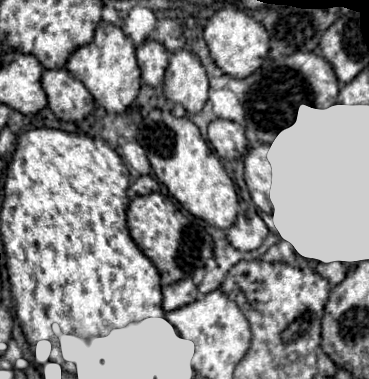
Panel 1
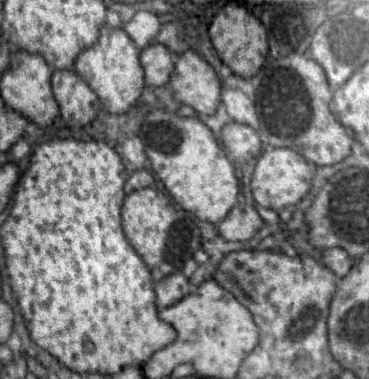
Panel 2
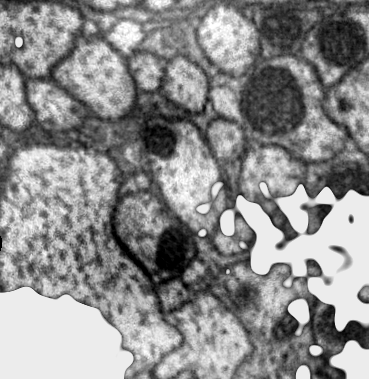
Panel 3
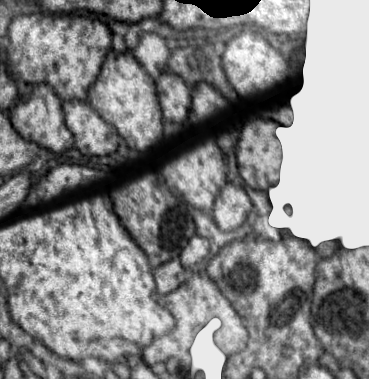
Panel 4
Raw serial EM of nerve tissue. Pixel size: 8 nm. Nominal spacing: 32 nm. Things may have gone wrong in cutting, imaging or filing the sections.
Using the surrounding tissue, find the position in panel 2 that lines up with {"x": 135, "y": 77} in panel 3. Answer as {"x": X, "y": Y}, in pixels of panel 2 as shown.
{"x": 146, "y": 71}

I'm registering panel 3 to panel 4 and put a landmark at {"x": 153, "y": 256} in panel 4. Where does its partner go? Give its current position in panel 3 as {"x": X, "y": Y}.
{"x": 153, "y": 274}

